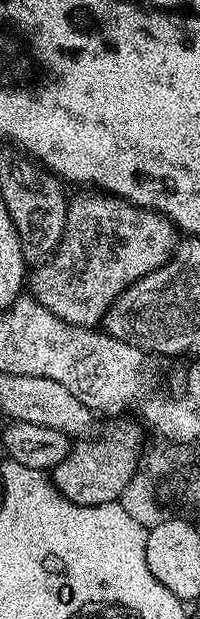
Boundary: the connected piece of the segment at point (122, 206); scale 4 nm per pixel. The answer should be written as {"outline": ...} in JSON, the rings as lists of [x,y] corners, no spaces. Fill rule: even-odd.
{"outline":[[[89,189],[86,195],[77,195],[68,200],[69,208],[65,218],[65,232],[61,244],[44,263],[34,266],[27,279],[27,287],[55,317],[72,327],[96,328],[104,320],[109,307],[129,286],[163,266],[173,256],[179,242],[179,232],[173,220],[145,207],[136,207],[116,195],[98,193]]]}

